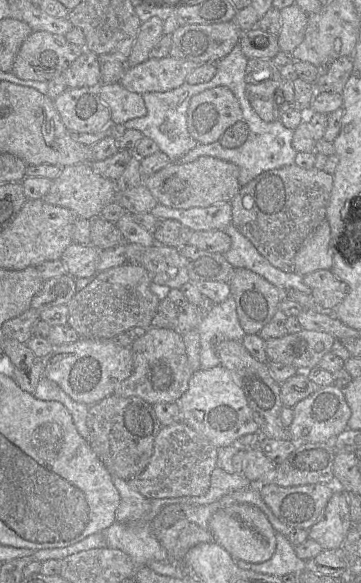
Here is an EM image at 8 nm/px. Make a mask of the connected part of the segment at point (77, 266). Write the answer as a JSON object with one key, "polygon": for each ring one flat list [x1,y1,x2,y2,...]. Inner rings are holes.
{"polygon":[[71,243,62,253,61,261,74,278,93,277,97,274,100,250,92,244]]}

